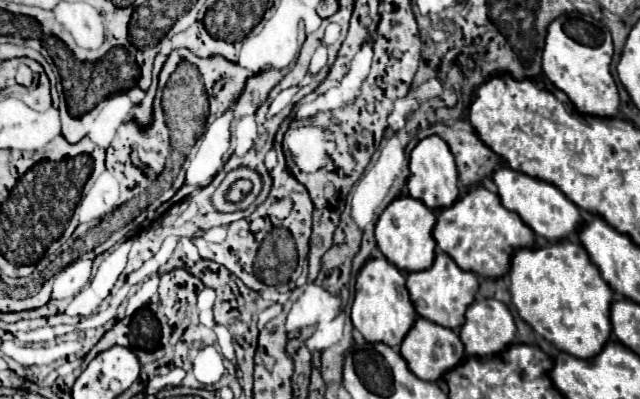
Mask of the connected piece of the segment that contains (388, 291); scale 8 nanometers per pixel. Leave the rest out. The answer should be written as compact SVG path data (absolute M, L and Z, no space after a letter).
M370 259L358 279L356 279L356 295L352 303L352 323L362 333L368 343L386 343L390 347L400 347L402 339L418 319L416 309L410 301L406 289L406 277L392 263L382 259Z

